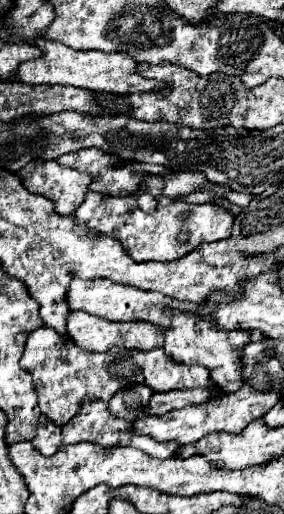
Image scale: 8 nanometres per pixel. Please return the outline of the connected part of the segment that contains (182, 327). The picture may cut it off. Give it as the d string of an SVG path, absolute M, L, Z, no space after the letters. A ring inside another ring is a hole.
M172 312L170 316L170 326L168 328L160 328L164 330L164 346L162 350L176 362L184 362L184 364L202 364L210 370L210 378L220 386L224 388L224 392L234 392L238 390L242 384L240 384L240 348L250 340L250 332L244 332L244 330L218 330L216 324L212 324L212 320L206 320L204 316L198 316L198 314L190 314L190 312Z

